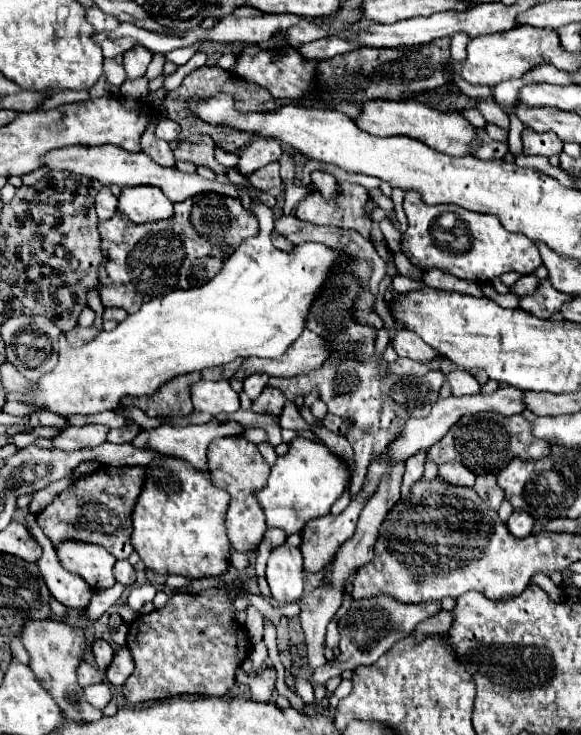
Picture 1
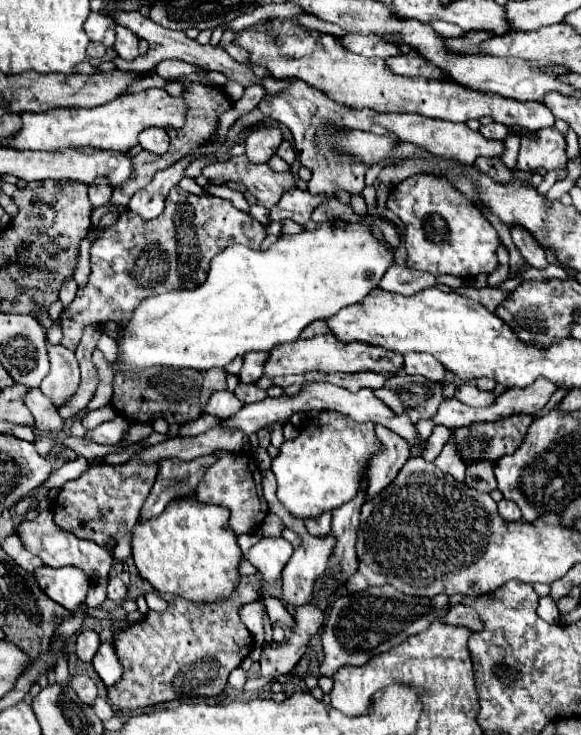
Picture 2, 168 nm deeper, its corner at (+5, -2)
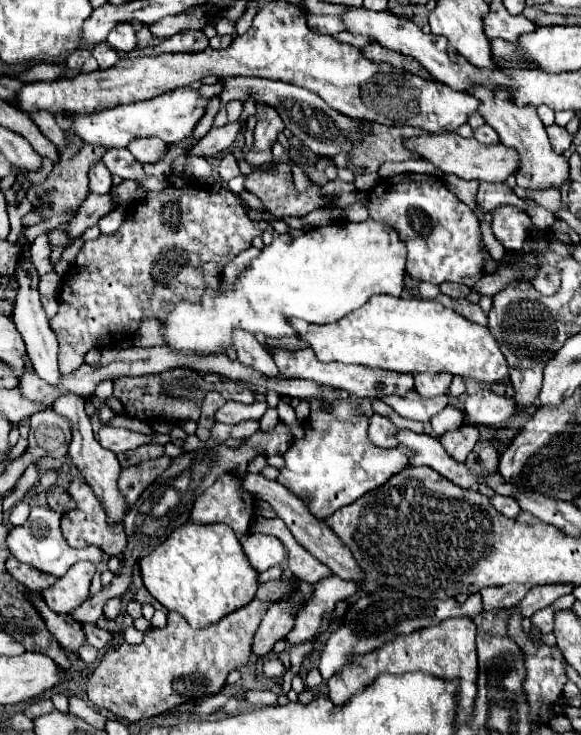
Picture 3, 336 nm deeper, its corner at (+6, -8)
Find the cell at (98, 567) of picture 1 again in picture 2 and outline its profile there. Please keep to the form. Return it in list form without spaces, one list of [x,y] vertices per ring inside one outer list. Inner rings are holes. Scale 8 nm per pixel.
[[[52,507],[44,509],[38,513],[36,519],[32,521],[22,521],[16,529],[22,545],[38,555],[44,565],[48,567],[66,567],[66,565],[76,565],[80,567],[90,579],[106,579],[110,569],[112,569],[112,563],[114,563],[114,557],[110,557],[110,549],[108,547],[100,547],[96,545],[94,541],[86,541],[86,539],[78,539],[74,537],[72,533],[66,533],[62,529],[58,529],[58,525],[54,525],[54,519],[52,519]]]

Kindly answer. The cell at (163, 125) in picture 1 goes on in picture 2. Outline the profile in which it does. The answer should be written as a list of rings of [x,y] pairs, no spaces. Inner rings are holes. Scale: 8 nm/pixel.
[[[150,127],[150,129],[144,129],[138,137],[140,145],[144,151],[150,151],[150,153],[156,153],[156,155],[162,155],[166,153],[168,149],[168,133],[164,129],[158,129],[158,127]]]

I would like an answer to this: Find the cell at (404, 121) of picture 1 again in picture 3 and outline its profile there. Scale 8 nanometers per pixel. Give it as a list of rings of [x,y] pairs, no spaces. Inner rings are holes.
[[[429,133],[429,135],[421,135],[421,137],[403,139],[403,145],[409,151],[415,151],[419,157],[431,161],[443,173],[451,173],[461,179],[477,179],[477,181],[485,179],[485,181],[497,183],[497,181],[505,181],[511,173],[517,171],[517,153],[511,147],[505,147],[501,143],[481,145],[481,143],[477,143],[475,137],[465,139],[457,133],[439,133],[439,135]]]

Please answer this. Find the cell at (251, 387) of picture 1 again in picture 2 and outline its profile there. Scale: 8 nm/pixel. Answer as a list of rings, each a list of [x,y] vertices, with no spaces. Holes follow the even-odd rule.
[[[246,353],[244,363],[240,369],[240,381],[242,383],[256,383],[262,377],[262,365],[266,361],[268,353]]]

